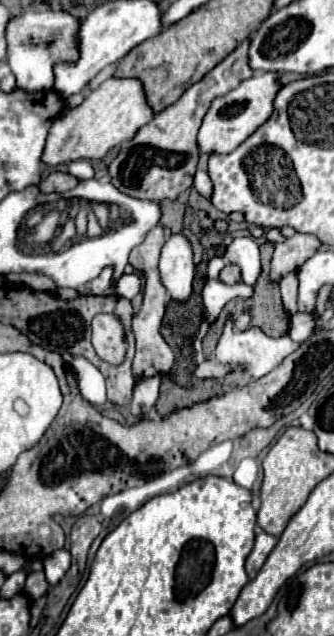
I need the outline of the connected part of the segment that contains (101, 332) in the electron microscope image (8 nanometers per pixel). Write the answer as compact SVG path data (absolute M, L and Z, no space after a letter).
M97 314L93 318L93 348L109 364L121 364L127 352L125 328L115 314Z

